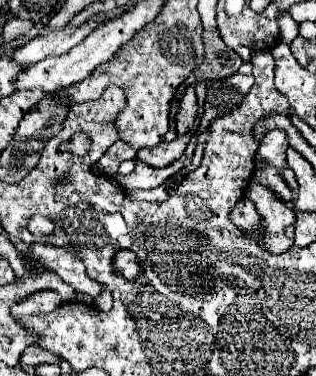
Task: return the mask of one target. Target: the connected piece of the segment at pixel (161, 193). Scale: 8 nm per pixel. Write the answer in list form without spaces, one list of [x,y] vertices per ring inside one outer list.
[[[161,185],[151,191],[129,191],[127,195],[131,199],[143,199],[143,201],[165,201],[169,197],[169,191],[167,191],[167,185]]]

